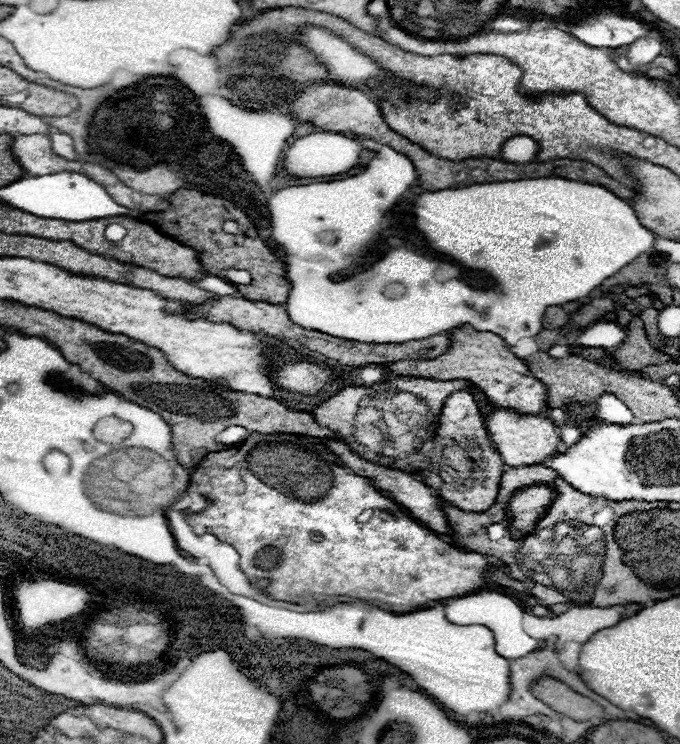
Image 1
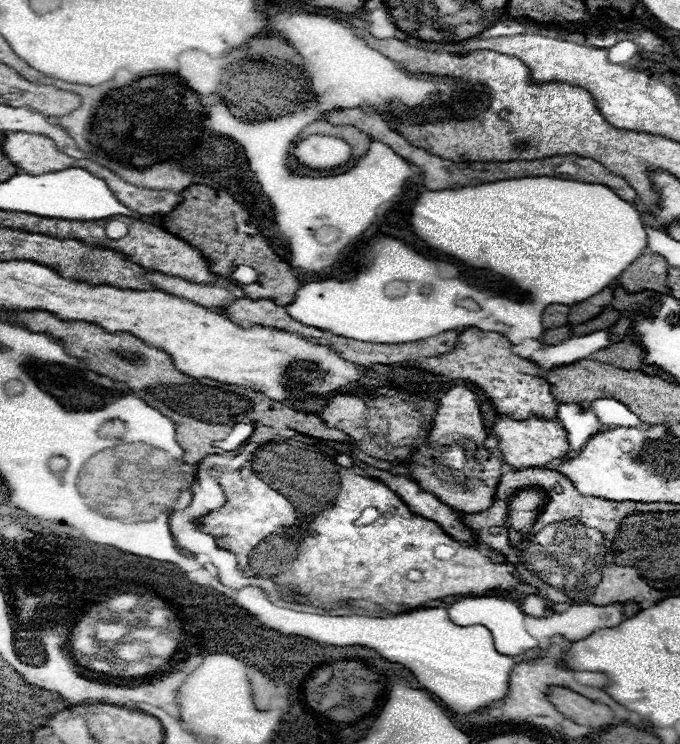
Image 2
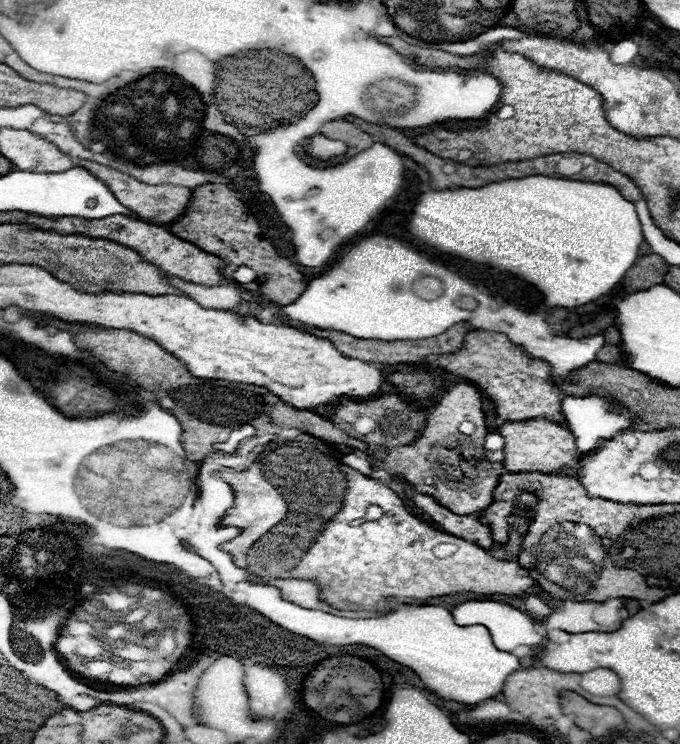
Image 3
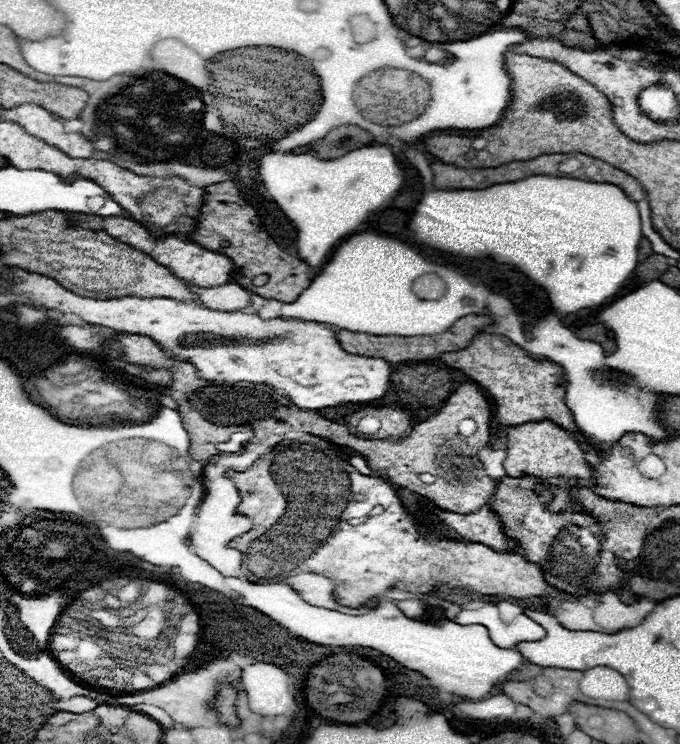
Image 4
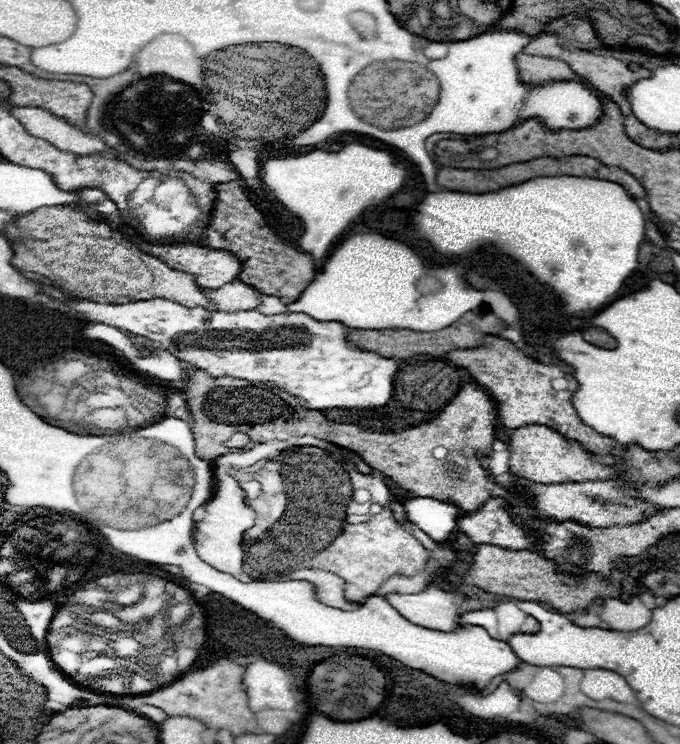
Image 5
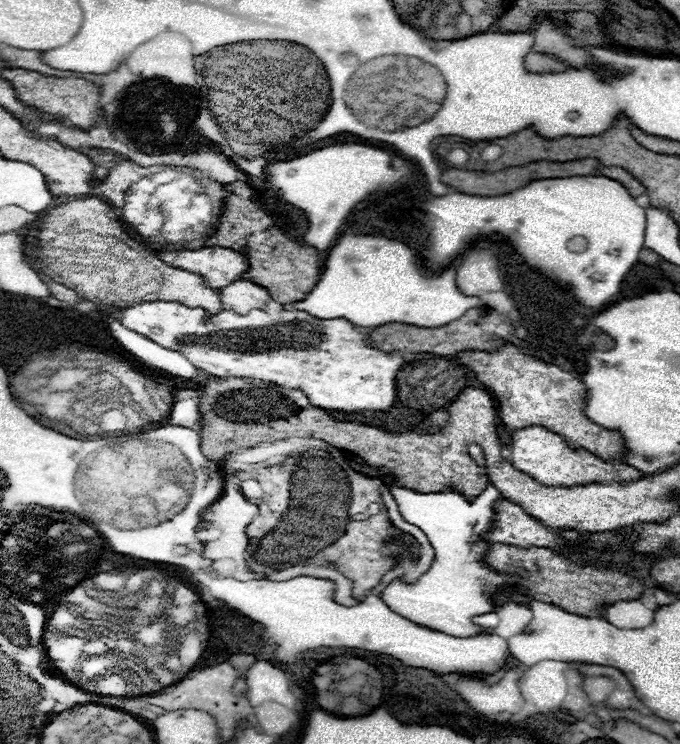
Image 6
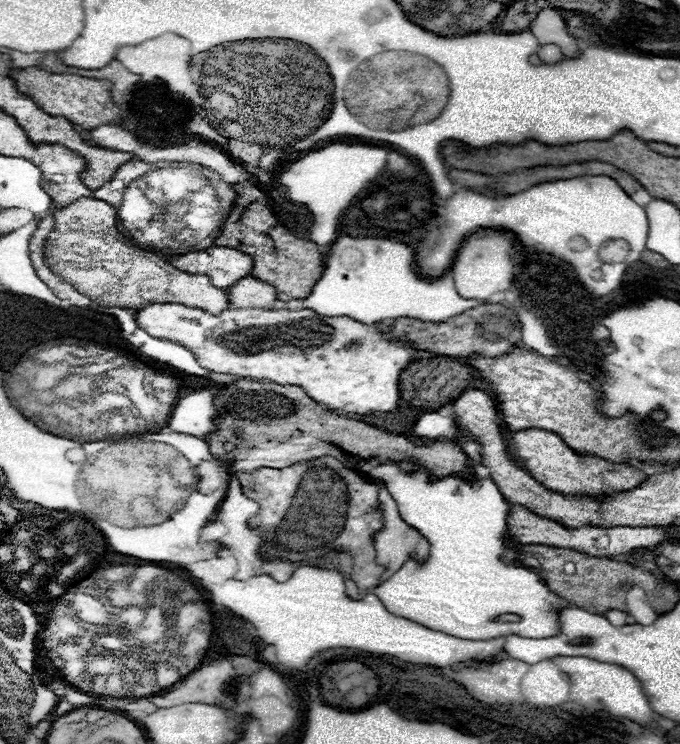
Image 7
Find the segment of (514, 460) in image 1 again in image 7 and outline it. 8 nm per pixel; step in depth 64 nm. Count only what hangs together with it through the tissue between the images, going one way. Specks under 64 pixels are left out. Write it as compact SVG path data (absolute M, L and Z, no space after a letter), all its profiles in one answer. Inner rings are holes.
M528 428L528 430L520 430L512 436L512 446L514 450L514 458L518 462L520 468L524 468L532 478L536 478L542 486L550 488L550 490L560 490L564 494L598 494L598 492L622 492L622 490L632 490L638 484L642 484L646 480L646 474L638 468L632 468L628 464L616 464L616 462L608 462L608 460L600 460L596 456L584 456L574 452L570 446L566 446L566 442L554 434L554 432L546 432L546 430L538 430L538 428Z

